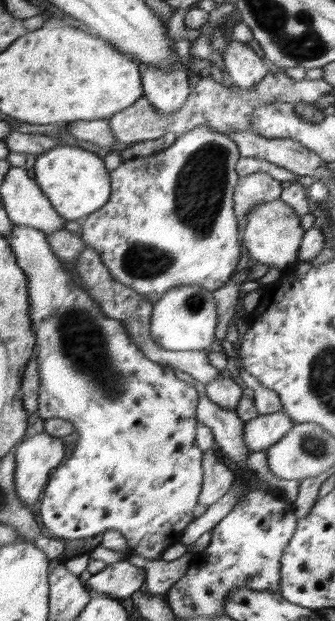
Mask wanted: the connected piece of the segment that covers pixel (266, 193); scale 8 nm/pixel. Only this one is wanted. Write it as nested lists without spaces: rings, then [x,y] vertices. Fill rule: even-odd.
[[[255,172],[238,179],[233,192],[233,213],[237,218],[241,241],[247,214],[259,207],[260,203],[279,198],[281,192],[281,182],[265,172]]]

